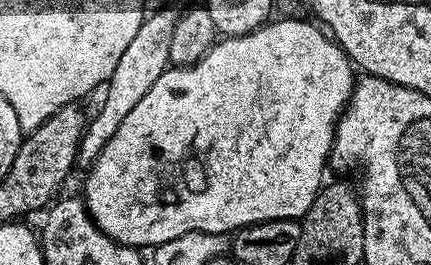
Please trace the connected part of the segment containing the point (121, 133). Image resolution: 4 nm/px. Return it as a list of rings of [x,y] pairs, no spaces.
[[[277,19],[257,27],[248,35],[219,38],[214,46],[208,49],[208,53],[204,53],[204,57],[200,57],[200,61],[192,65],[171,66],[160,77],[160,81],[156,81],[156,85],[152,85],[152,89],[144,93],[143,99],[136,104],[136,109],[132,109],[132,113],[124,117],[120,129],[112,133],[112,141],[104,145],[100,157],[96,157],[94,164],[85,172],[86,212],[90,214],[90,220],[109,239],[115,239],[117,243],[123,243],[126,247],[153,249],[186,233],[197,231],[205,234],[233,233],[254,223],[277,219],[301,220],[305,217],[312,201],[316,201],[318,192],[324,186],[322,174],[328,171],[330,151],[334,147],[334,126],[338,124],[338,118],[346,110],[346,103],[354,91],[356,68],[321,26],[313,22],[305,23],[302,19]]]

